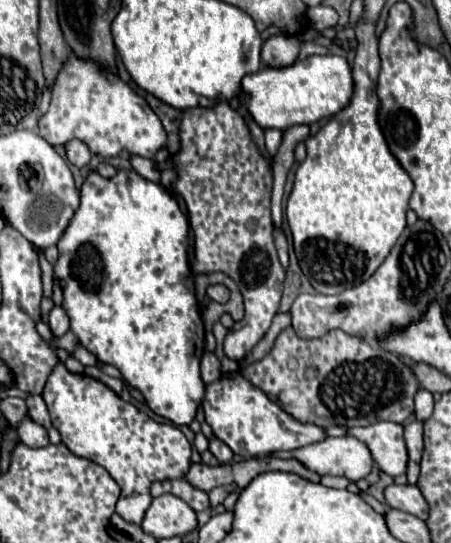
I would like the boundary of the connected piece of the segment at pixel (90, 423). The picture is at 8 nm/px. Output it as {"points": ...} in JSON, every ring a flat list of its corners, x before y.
{"points":[[60,363,48,377,42,399,48,405,52,425,62,435,62,443,74,455,92,459,108,469,120,487,132,489,130,495,122,495,116,503,116,513,128,523,140,525,140,519,152,499,148,493,150,483,182,479,190,467,192,447,178,427,150,419,132,403,120,399,104,383,88,375,70,373,64,363]]}

